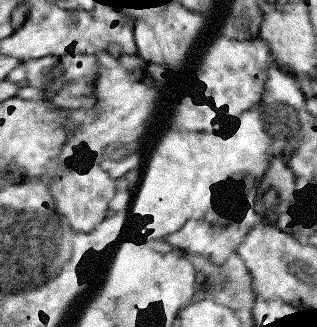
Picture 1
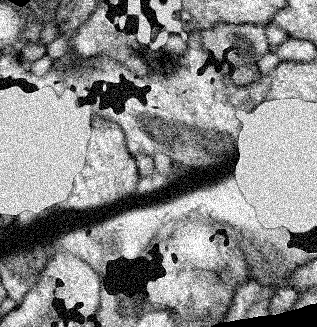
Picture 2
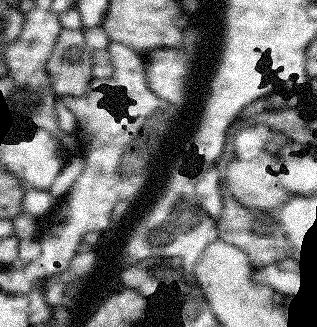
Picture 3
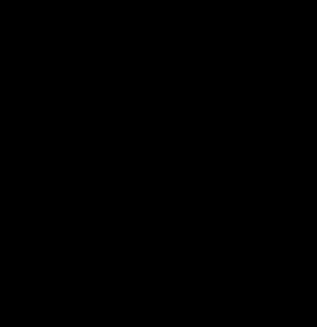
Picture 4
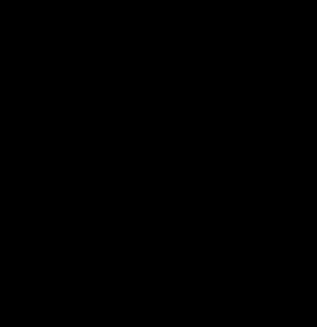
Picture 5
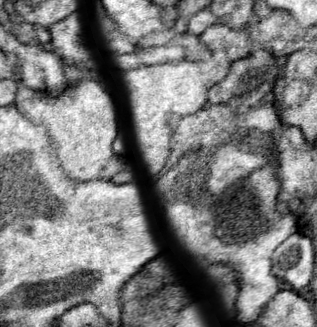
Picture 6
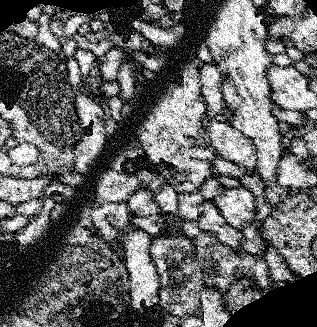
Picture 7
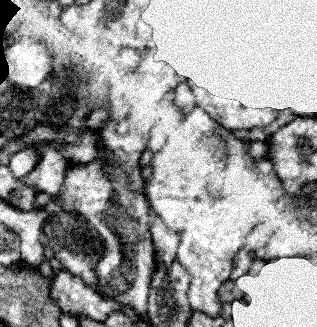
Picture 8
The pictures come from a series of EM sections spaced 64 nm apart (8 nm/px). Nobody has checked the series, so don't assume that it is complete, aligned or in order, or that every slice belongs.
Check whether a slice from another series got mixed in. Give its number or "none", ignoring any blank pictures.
7

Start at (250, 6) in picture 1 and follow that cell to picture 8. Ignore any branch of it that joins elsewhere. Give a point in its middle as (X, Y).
(169, 313)

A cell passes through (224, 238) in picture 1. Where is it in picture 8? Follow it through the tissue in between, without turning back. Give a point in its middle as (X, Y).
(97, 117)

